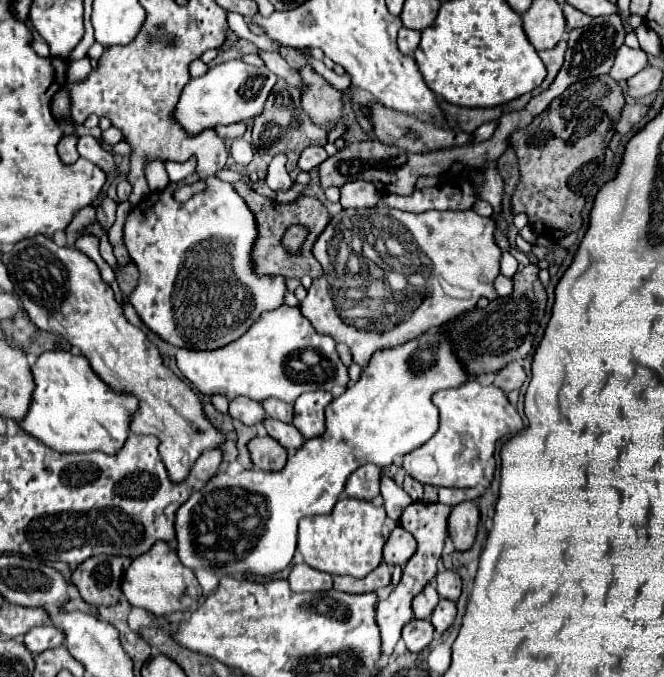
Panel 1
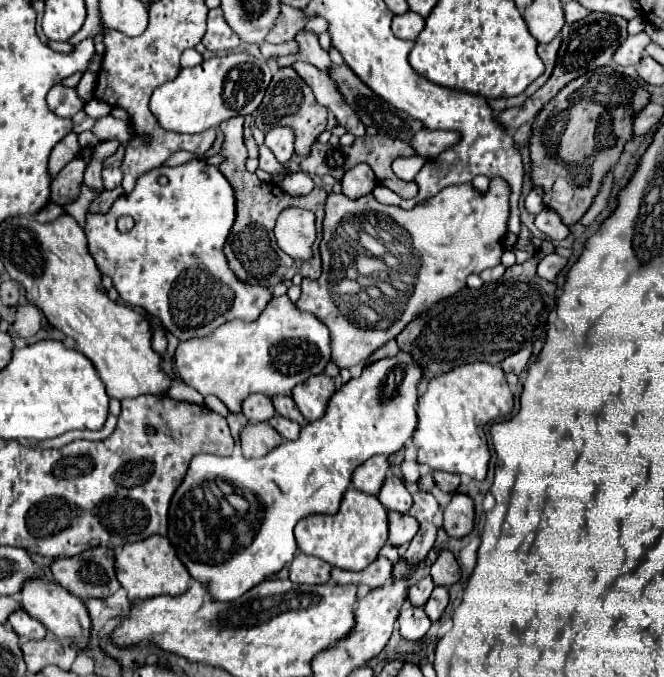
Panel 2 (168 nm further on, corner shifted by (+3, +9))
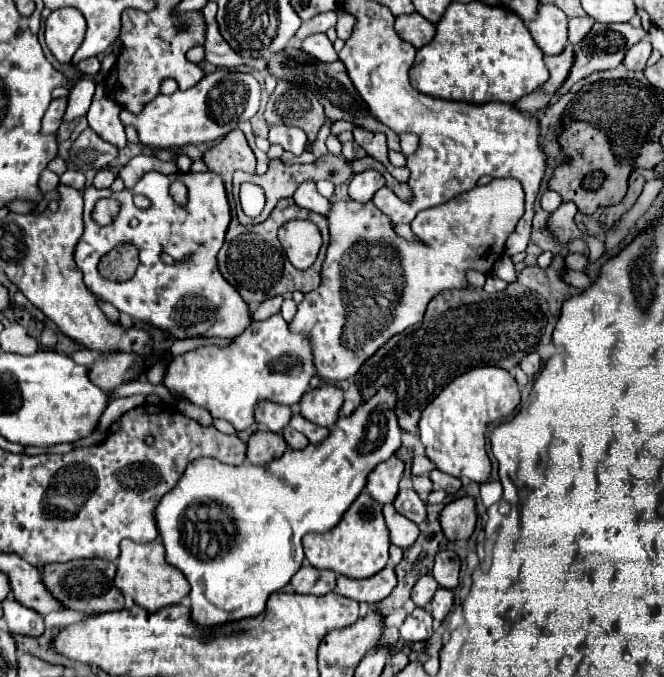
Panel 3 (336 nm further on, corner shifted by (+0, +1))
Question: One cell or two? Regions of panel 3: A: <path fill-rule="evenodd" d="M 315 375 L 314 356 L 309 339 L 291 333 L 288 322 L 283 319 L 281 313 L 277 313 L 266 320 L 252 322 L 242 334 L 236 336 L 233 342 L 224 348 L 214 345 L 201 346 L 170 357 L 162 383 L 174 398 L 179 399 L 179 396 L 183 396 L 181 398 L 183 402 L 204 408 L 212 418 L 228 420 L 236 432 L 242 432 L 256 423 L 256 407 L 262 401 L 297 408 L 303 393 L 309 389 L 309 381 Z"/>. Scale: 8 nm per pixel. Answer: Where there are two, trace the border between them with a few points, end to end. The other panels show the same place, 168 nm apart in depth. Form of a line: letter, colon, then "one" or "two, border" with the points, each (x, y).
A: one

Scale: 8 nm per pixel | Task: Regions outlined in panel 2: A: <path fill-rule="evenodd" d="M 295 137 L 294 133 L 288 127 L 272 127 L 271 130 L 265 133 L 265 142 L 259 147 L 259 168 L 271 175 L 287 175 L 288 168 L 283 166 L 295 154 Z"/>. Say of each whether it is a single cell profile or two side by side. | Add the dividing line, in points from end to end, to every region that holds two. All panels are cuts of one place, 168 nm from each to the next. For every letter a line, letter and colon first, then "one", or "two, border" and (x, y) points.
A: two, border (264, 143), (270, 152), (283, 164)

